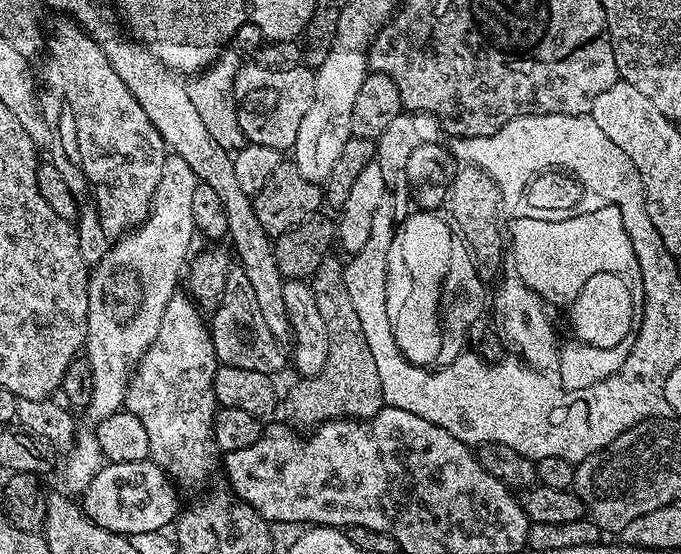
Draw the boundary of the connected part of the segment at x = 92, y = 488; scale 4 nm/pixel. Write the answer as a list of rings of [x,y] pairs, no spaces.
[[[151,458],[138,462],[118,462],[117,464],[108,462],[96,468],[94,482],[90,482],[90,486],[86,486],[82,494],[83,515],[106,530],[129,538],[137,538],[142,534],[167,529],[175,521],[182,508],[176,492],[178,493],[177,485],[168,479],[166,473]]]

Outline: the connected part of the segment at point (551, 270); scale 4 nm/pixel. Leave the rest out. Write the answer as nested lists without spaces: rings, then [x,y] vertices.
[[[611,206],[600,207],[604,208],[585,211],[566,222],[544,224],[530,219],[517,224],[516,235],[510,239],[510,258],[512,254],[515,275],[549,305],[571,305],[598,270],[638,273],[634,246],[630,246],[628,228],[622,226],[622,214]]]

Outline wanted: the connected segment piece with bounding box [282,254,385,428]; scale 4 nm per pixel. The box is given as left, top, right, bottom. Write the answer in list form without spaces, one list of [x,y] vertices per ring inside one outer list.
[[[330,254],[324,258],[310,280],[318,314],[321,315],[326,327],[326,363],[318,375],[297,379],[298,382],[289,390],[285,402],[284,399],[282,402],[282,408],[285,408],[287,414],[285,417],[295,425],[306,425],[306,428],[331,419],[368,419],[385,407],[378,366],[374,363],[374,356],[370,352],[370,346],[367,345],[366,336],[362,331],[362,322],[359,321],[350,294],[347,293],[343,261],[339,261],[335,256]]]

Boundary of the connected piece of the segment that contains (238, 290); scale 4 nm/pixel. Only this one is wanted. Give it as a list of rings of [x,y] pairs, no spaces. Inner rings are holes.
[[[240,266],[229,267],[220,303],[216,305],[211,316],[212,341],[216,359],[221,365],[229,364],[242,370],[258,370],[269,374],[277,374],[276,372],[283,370],[284,348],[266,326],[265,319],[258,310],[253,287],[250,286],[249,279]]]

